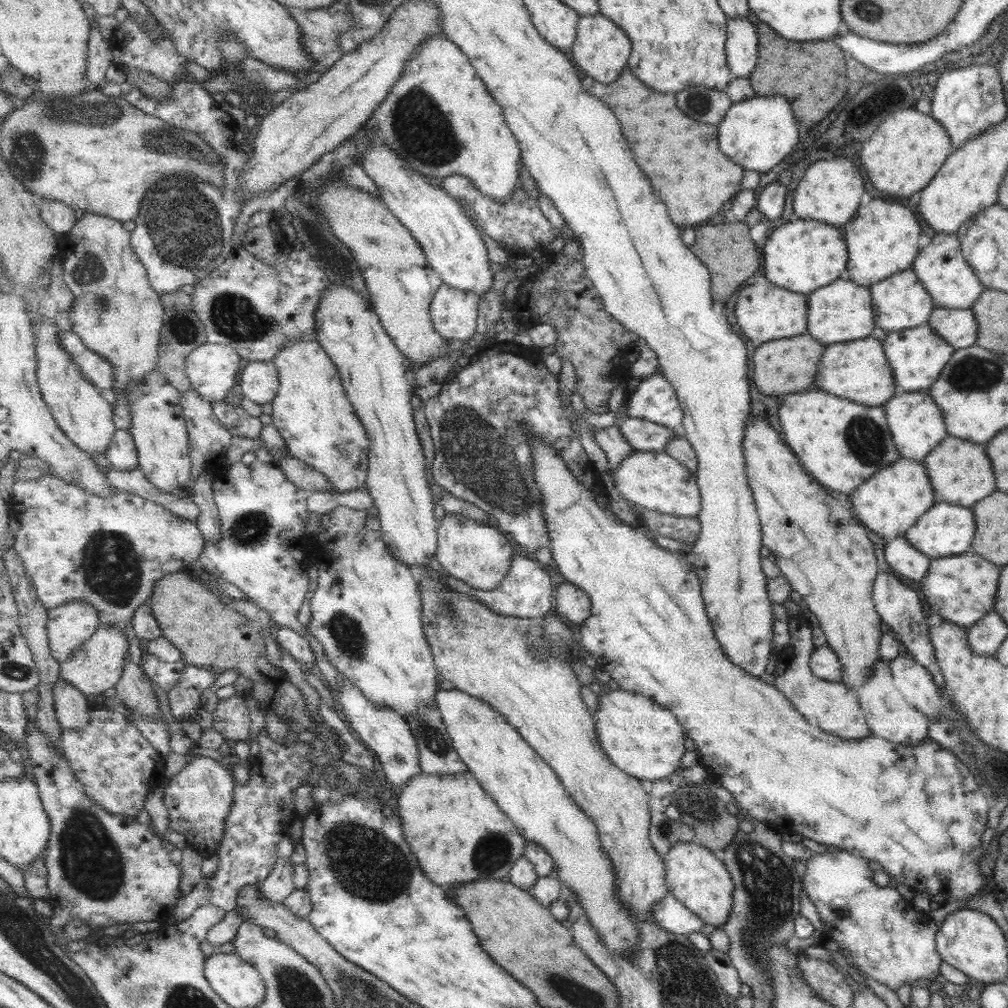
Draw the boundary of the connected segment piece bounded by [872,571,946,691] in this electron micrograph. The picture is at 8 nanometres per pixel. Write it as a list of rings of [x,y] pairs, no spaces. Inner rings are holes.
[[[880,571],[874,579],[872,599],[874,599],[874,607],[876,607],[876,613],[880,616],[881,622],[886,623],[894,631],[894,636],[900,643],[902,651],[912,656],[916,663],[922,665],[930,673],[936,686],[944,691],[946,686],[942,671],[938,667],[934,646],[929,639],[930,627],[934,619],[926,618],[924,606],[922,606],[922,600],[918,596],[918,592],[909,588],[906,583],[902,583],[902,580],[899,580],[892,573]]]

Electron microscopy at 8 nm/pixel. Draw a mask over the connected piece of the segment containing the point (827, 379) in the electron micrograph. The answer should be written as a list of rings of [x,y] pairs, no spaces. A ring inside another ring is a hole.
[[[873,337],[825,345],[812,388],[864,406],[880,406],[899,393],[882,343]]]

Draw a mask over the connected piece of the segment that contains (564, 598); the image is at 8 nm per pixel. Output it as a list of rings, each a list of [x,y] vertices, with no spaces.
[[[560,579],[557,587],[555,613],[564,616],[574,626],[586,623],[593,614],[593,601],[588,591]]]

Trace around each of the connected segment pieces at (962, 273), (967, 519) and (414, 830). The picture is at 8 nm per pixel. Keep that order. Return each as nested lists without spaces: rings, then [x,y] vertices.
[[[937,233],[931,242],[918,252],[911,264],[918,280],[932,297],[934,306],[947,309],[971,309],[985,286],[978,280],[972,267],[962,257],[961,244],[956,234]]]
[[[936,502],[905,532],[905,539],[928,558],[944,558],[970,550],[976,532],[974,513],[970,507]]]
[[[470,770],[456,775],[423,772],[407,784],[398,802],[405,837],[413,846],[414,854],[419,858],[428,878],[445,888],[475,880],[507,880],[516,862],[527,853],[529,840]]]

